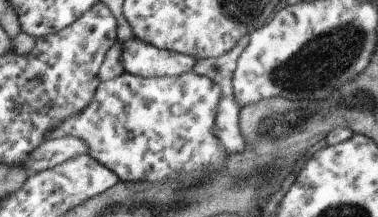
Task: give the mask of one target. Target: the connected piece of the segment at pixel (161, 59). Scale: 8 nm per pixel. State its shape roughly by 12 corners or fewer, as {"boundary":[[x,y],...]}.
{"boundary":[[133,37],[125,71],[141,78],[192,72],[197,58]]}

